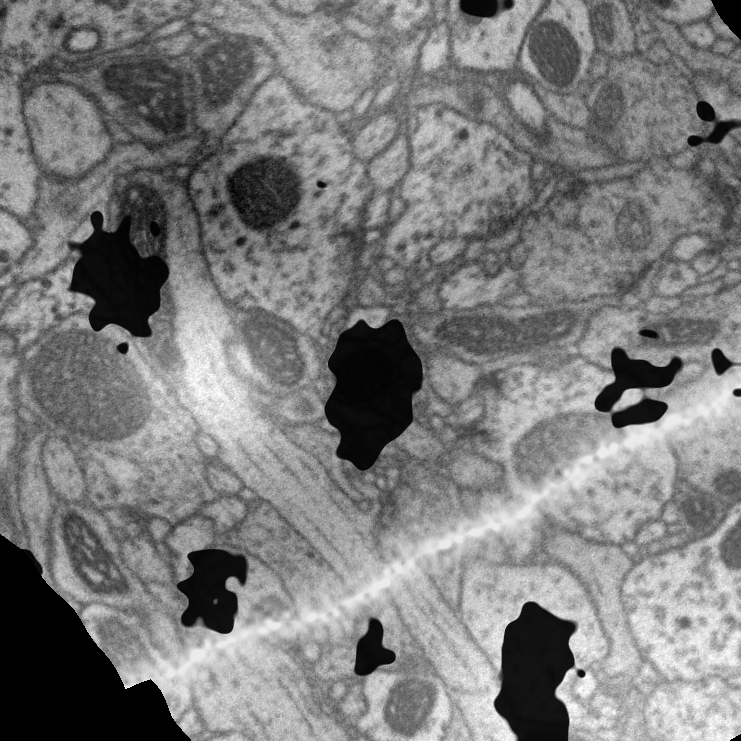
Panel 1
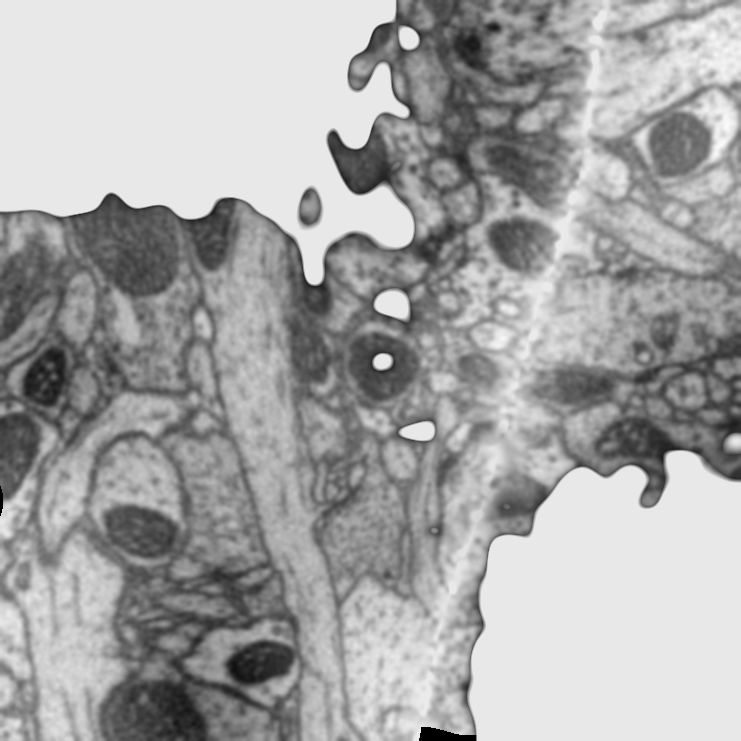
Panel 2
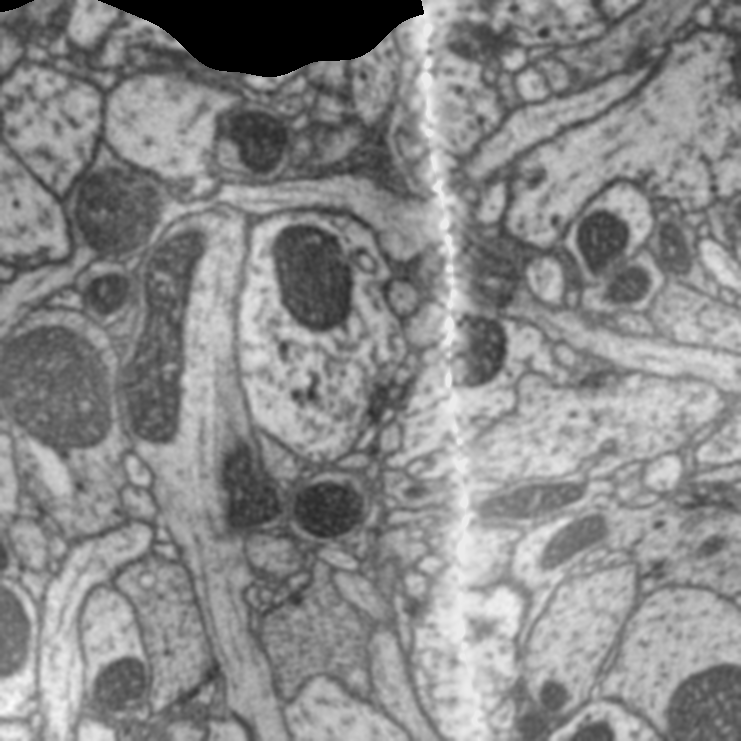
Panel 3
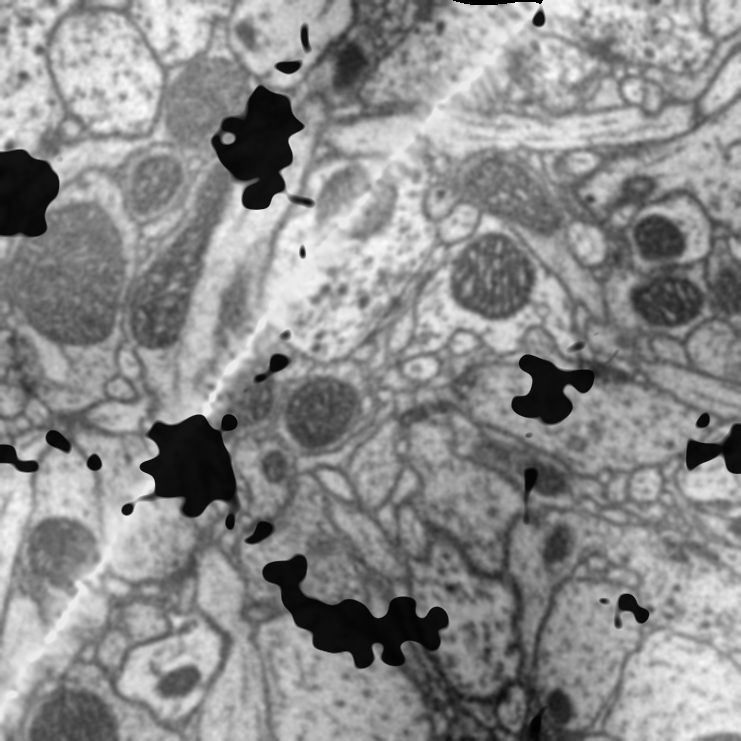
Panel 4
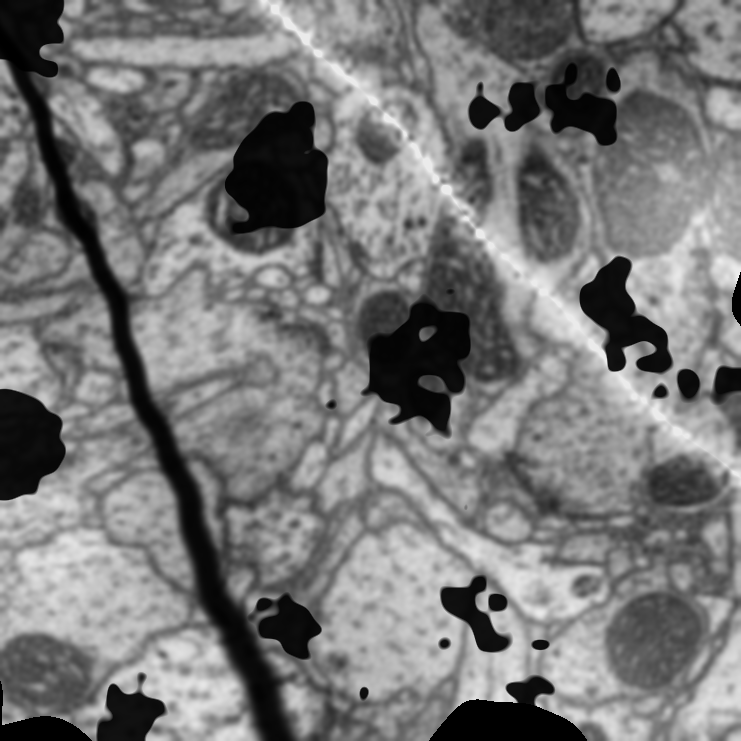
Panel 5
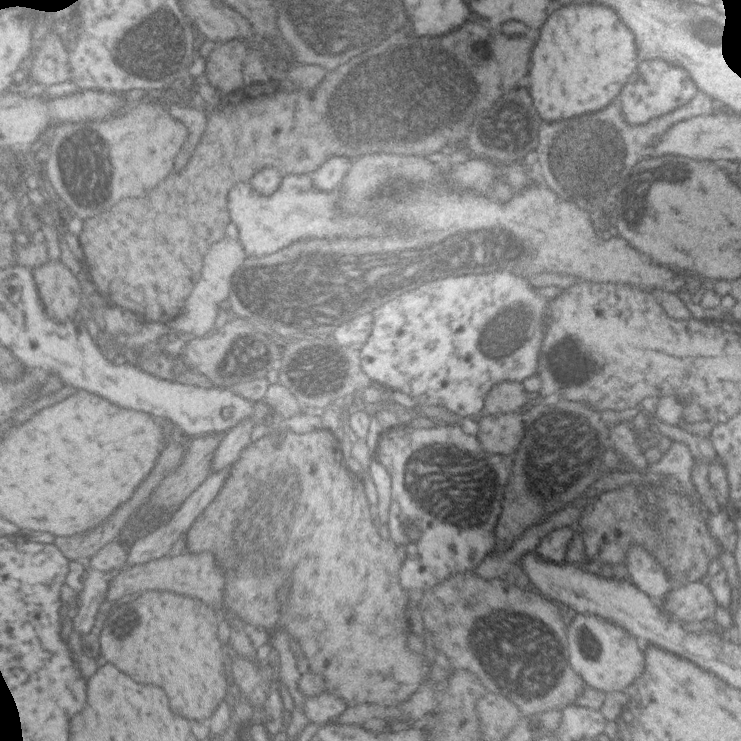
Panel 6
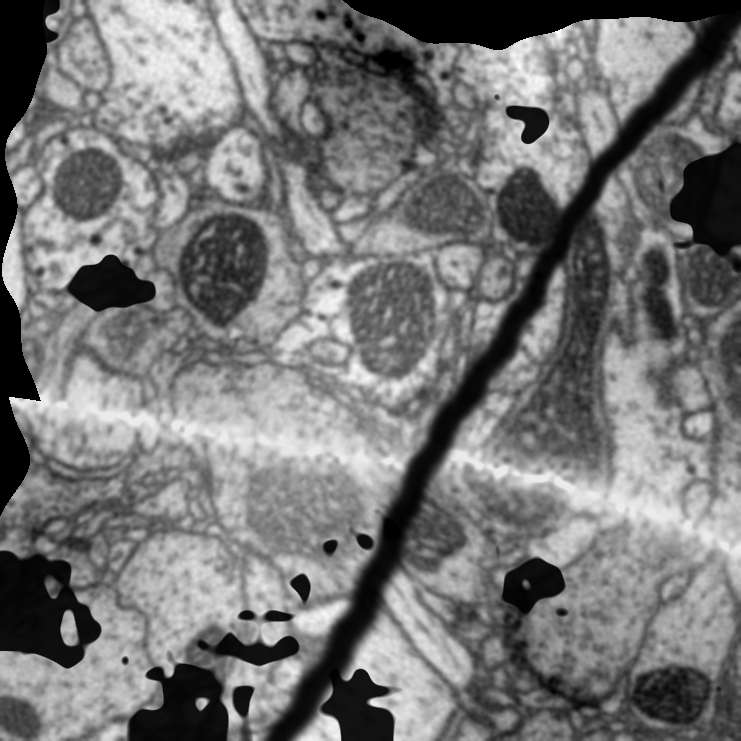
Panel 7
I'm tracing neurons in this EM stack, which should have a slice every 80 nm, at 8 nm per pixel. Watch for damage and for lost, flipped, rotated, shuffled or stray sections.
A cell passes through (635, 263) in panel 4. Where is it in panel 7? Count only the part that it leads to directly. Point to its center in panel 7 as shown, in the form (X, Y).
(234, 168)

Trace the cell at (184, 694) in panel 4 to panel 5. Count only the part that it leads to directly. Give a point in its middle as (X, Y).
(550, 591)

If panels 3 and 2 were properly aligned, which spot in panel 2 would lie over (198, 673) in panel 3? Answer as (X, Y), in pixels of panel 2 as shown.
(249, 561)

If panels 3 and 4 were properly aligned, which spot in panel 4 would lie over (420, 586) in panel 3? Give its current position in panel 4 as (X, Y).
(409, 510)

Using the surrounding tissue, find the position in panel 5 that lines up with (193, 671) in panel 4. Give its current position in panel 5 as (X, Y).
(538, 596)

